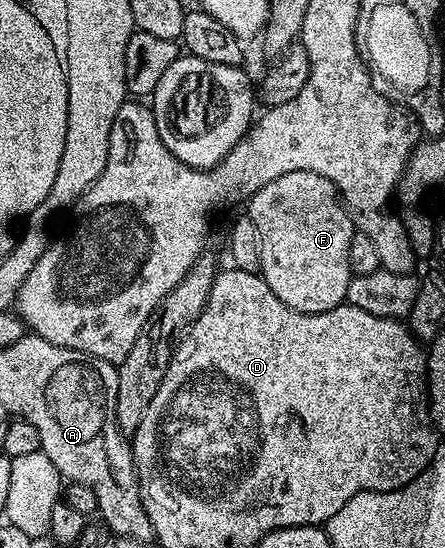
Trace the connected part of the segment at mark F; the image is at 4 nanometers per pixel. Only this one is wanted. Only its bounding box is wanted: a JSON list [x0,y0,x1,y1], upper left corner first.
[245,172,355,312]

